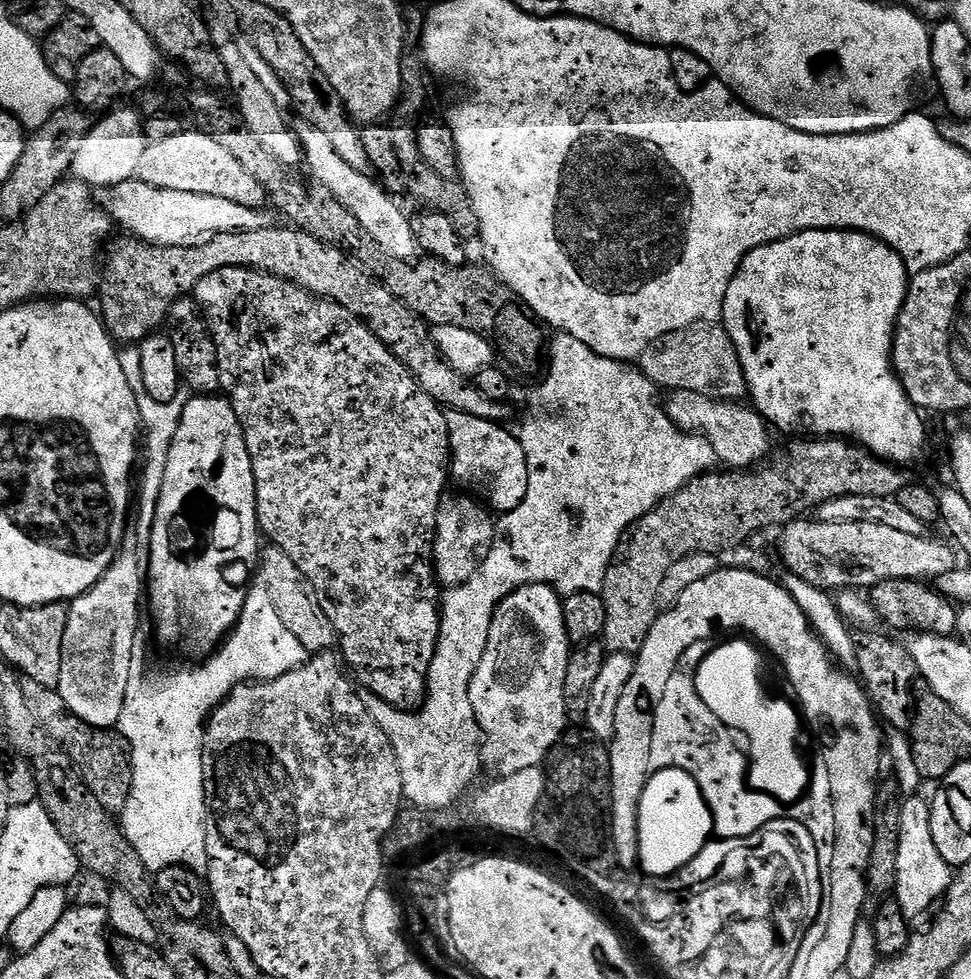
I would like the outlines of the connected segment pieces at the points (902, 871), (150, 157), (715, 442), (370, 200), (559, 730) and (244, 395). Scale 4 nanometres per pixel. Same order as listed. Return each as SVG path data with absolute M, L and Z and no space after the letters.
M920 796L907 797L904 800L904 825L898 858L898 882L894 893L894 898L900 903L905 917L924 916L928 911L931 913L948 895L948 888L953 879L953 865L948 864L946 858L942 858L942 854L938 854L938 846L932 829L932 804L924 801Z
M182 130L174 138L149 144L136 171L138 179L162 190L184 190L186 194L210 194L230 198L238 206L263 209L268 204L266 190L206 132Z
M672 392L669 397L668 404L666 403L669 418L682 431L705 436L710 446L714 446L714 452L721 465L732 470L751 470L769 459L773 451L772 440L768 437L770 425L755 407L743 408L745 405L740 402L711 400L708 396L693 392Z
M301 123L299 127L300 146L304 149L306 164L312 167L312 172L316 175L313 176L315 183L325 184L330 194L334 194L334 198L338 198L338 202L342 202L342 206L346 206L346 210L350 210L350 214L354 214L354 218L362 222L362 227L378 241L378 246L382 246L386 254L399 260L415 261L418 249L409 213L404 213L384 193L385 185L375 179L370 180L371 177L365 172L354 170L354 166L350 166L341 158L338 150L334 150L334 146L326 139L326 134L322 134L322 130L314 130L314 126L306 123Z
M527 584L518 589L517 592L511 592L502 603L496 605L496 613L490 626L490 638L486 642L486 654L482 654L482 662L470 682L470 706L474 706L474 714L480 723L480 735L482 737L482 764L485 769L488 768L497 777L518 774L518 770L530 770L539 768L547 761L552 754L552 749L560 742L560 737L564 735L569 727L570 721L568 711L566 710L566 670L568 669L568 660L572 657L574 648L568 638L568 630L564 621L564 601L555 588L549 584Z
M223 268L214 270L194 293L200 305L218 350L220 367L220 387L223 395L232 401L232 408L240 424L244 427L244 441L250 454L256 487L256 523L263 535L268 536L273 545L280 547L302 574L313 583L326 618L336 631L342 660L349 669L356 671L355 679L368 687L367 691L379 700L385 700L395 708L415 710L428 695L428 671L434 662L436 647L440 641L440 610L442 588L436 579L434 545L436 542L436 515L440 499L446 495L450 484L450 457L452 447L448 437L446 418L440 405L423 392L418 382L394 358L394 354L378 337L364 326L350 310L339 309L340 315L340 356L332 357L332 312L334 305L321 296L311 296L305 288L291 284L268 272L255 272L253 268Z

